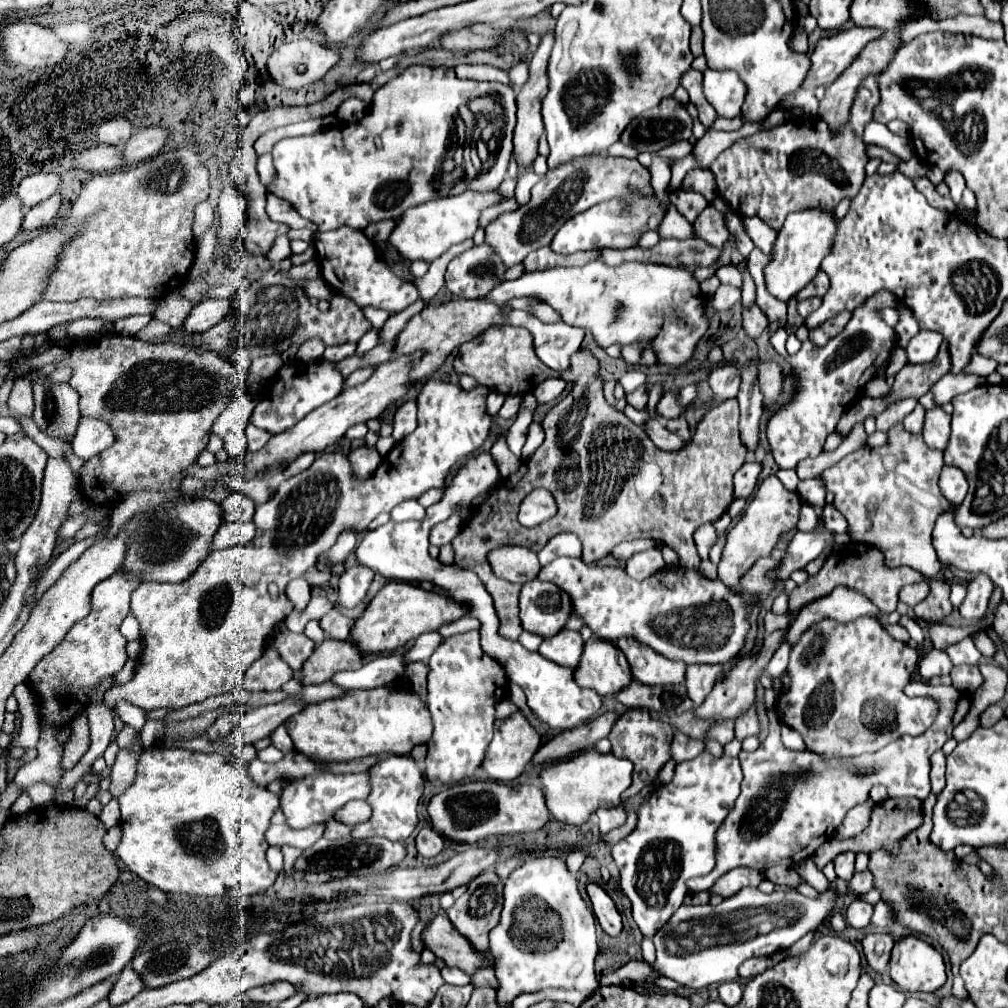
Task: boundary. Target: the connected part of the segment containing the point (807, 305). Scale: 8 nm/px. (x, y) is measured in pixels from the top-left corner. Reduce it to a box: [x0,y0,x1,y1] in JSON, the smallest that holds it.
[797,297,821,319]

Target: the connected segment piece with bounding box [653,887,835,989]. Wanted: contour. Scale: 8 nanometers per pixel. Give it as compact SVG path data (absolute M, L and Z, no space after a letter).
M745 887L733 897L723 899L723 903L719 905L709 905L709 903L707 905L683 905L675 911L675 915L671 917L671 923L667 923L667 927L663 927L663 931L659 931L659 935L655 935L653 939L657 947L657 961L653 967L665 977L677 981L679 985L693 987L693 989L709 987L713 983L737 981L739 979L737 969L743 961L751 957L763 957L763 955L773 955L777 951L785 951L793 943L797 943L803 935L807 935L809 931L815 931L817 925L825 921L825 917L831 913L833 899L835 899L835 891L831 889L821 893L819 899L809 899L795 891L787 891L787 893L775 891L771 895L765 895L757 887Z

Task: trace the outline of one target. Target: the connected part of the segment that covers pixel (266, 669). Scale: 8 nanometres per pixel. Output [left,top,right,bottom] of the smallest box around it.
[243,647,293,691]

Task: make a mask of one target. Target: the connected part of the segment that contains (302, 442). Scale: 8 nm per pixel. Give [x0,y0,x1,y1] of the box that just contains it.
[247,353,421,473]

